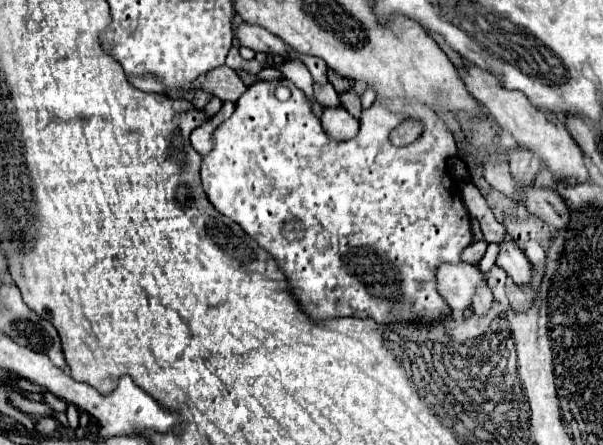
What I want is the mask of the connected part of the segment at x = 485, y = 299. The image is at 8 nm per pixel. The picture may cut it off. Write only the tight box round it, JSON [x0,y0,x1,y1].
[473,284,493,315]

